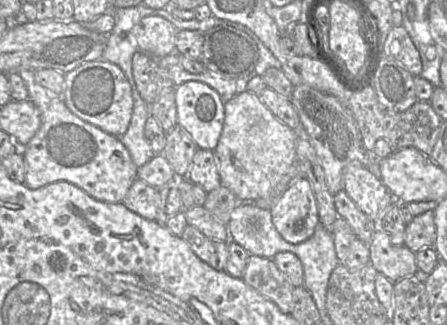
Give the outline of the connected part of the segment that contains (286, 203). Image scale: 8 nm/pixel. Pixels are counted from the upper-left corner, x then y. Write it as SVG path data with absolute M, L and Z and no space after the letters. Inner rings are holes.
M305 177L290 183L271 206L270 213L276 230L292 244L309 239L320 223L316 197Z

